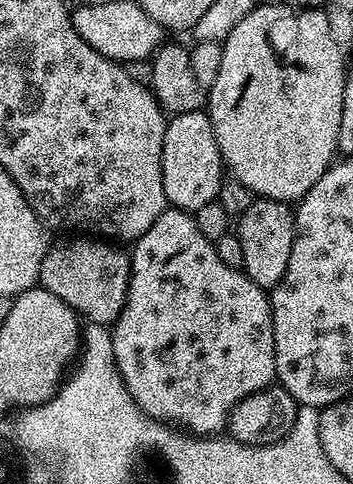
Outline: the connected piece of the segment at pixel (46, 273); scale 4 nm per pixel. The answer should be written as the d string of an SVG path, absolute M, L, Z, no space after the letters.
M74 237L47 248L38 276L41 288L68 303L91 324L109 326L119 317L130 286L130 256L119 246L98 239Z

